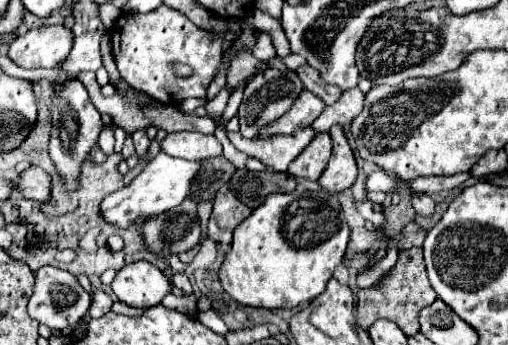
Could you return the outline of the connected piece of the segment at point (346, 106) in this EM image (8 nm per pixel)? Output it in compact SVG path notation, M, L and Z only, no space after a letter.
M357 86L351 90L345 90L343 96L339 98L339 102L335 102L333 106L327 106L323 110L323 114L313 122L313 128L317 132L325 132L333 124L345 126L351 120L355 120L357 114L361 114L363 106L365 106L365 94Z

